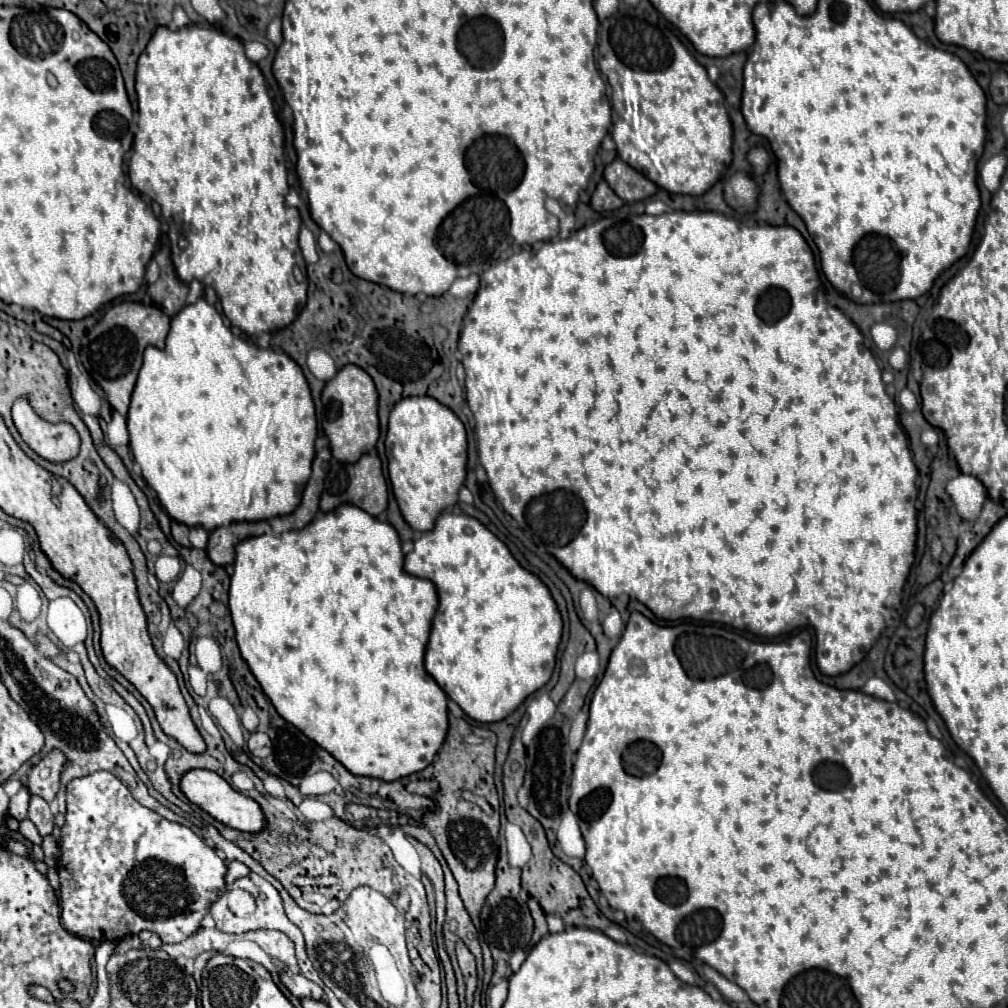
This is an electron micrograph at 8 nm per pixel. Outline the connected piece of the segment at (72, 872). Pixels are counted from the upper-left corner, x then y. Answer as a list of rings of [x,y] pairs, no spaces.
[[[97,771],[93,775],[73,779],[67,787],[67,815],[65,815],[65,825],[61,827],[61,861],[57,865],[57,871],[59,871],[59,877],[61,877],[61,923],[69,933],[73,933],[81,939],[87,939],[87,941],[101,943],[104,941],[120,941],[127,935],[137,935],[137,933],[147,929],[151,933],[157,933],[163,943],[179,943],[179,941],[183,941],[183,939],[187,939],[187,937],[191,937],[199,931],[201,919],[207,915],[211,903],[223,893],[227,865],[217,855],[217,851],[213,847],[209,847],[189,827],[167,821],[161,815],[157,815],[155,811],[139,805],[133,799],[133,795],[129,793],[129,789],[113,773]]]

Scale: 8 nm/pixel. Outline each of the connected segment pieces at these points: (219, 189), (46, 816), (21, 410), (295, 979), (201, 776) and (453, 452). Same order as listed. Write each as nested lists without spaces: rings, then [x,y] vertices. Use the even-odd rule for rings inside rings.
[[[195,23],[181,27],[177,31],[171,31],[169,27],[159,27],[159,31],[155,31],[155,35],[151,37],[151,43],[147,43],[143,55],[139,57],[135,90],[137,103],[139,103],[139,123],[137,123],[135,133],[133,155],[129,161],[129,179],[131,179],[131,185],[139,193],[147,195],[149,199],[153,199],[161,205],[163,219],[169,223],[169,229],[171,229],[169,239],[171,239],[171,247],[173,247],[173,265],[175,265],[179,279],[183,279],[185,283],[189,283],[191,279],[197,279],[203,285],[211,285],[215,289],[215,293],[221,297],[223,313],[227,315],[231,325],[239,327],[241,331],[249,333],[251,337],[259,337],[261,333],[277,331],[277,329],[289,325],[299,313],[297,307],[303,307],[303,303],[307,299],[307,281],[299,283],[293,273],[293,267],[297,265],[297,251],[299,251],[297,241],[299,241],[301,217],[295,207],[285,205],[285,195],[289,193],[285,151],[283,151],[285,133],[283,133],[283,123],[279,121],[279,117],[275,113],[273,99],[269,97],[269,89],[267,89],[261,69],[253,61],[247,59],[241,39],[223,33],[219,27],[195,25]],[[179,237],[187,239],[187,249],[179,249],[179,245],[177,245]]]
[[[33,795],[31,803],[29,803],[29,819],[35,823],[35,827],[41,833],[41,837],[49,835],[53,825],[55,825],[53,811],[51,811],[49,803],[43,797],[37,797],[37,795]]]
[[[19,397],[13,405],[13,421],[23,441],[41,457],[63,463],[79,453],[79,433],[71,423],[49,423],[41,419],[27,397]]]
[[[281,975],[281,981],[283,981],[285,987],[287,987],[295,997],[299,997],[299,999],[309,997],[309,999],[323,1001],[323,989],[321,989],[317,983],[305,979],[303,975]]]
[[[193,769],[193,771],[185,773],[183,781],[181,781],[181,789],[195,805],[199,805],[203,811],[207,811],[211,817],[215,817],[217,821],[221,821],[227,827],[247,831],[247,833],[259,833],[267,827],[267,819],[265,819],[265,813],[259,807],[259,803],[243,793],[237,793],[221,775],[217,775],[213,771]]]
[[[407,397],[401,399],[389,415],[389,431],[387,431],[387,447],[391,449],[389,463],[389,481],[393,485],[395,499],[405,521],[415,531],[431,531],[435,519],[441,511],[453,507],[457,503],[459,487],[467,477],[467,431],[461,419],[443,403],[431,397]]]

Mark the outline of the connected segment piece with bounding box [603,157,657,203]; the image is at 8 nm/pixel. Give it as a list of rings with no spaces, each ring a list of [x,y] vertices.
[[[619,157],[609,163],[603,171],[605,181],[609,187],[623,199],[623,201],[643,201],[645,197],[653,197],[657,191],[657,185],[651,183],[643,173],[635,171],[631,165],[623,163]]]

